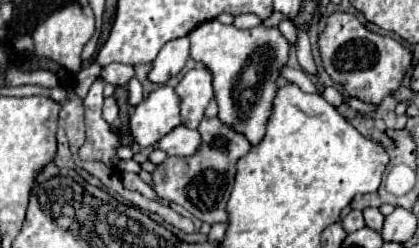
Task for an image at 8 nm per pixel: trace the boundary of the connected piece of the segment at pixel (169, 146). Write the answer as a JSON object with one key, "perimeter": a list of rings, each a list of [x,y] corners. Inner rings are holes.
{"perimeter":[[[180,125],[180,127],[172,129],[168,135],[164,135],[164,139],[160,139],[160,143],[156,147],[168,155],[188,157],[188,155],[194,155],[200,147],[200,133]]]}

